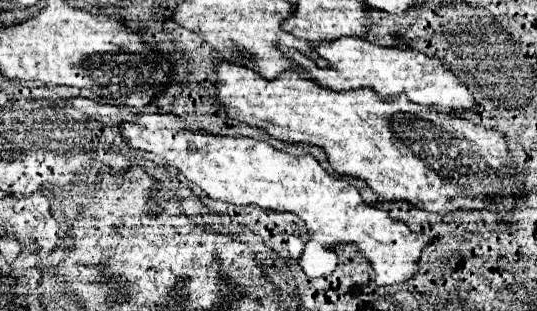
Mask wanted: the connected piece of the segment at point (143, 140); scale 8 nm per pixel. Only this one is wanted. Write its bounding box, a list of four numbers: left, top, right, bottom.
[121,123,429,285]

